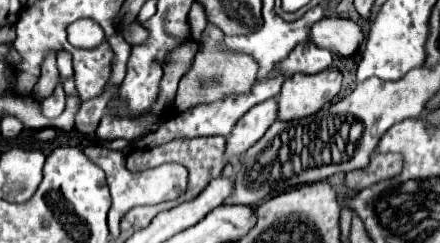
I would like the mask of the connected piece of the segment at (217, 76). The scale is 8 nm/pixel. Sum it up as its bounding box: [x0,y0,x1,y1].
[169,24,257,114]

